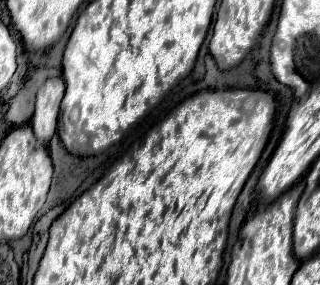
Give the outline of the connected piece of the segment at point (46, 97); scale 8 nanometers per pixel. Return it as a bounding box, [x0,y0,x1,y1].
[30,77,64,145]

